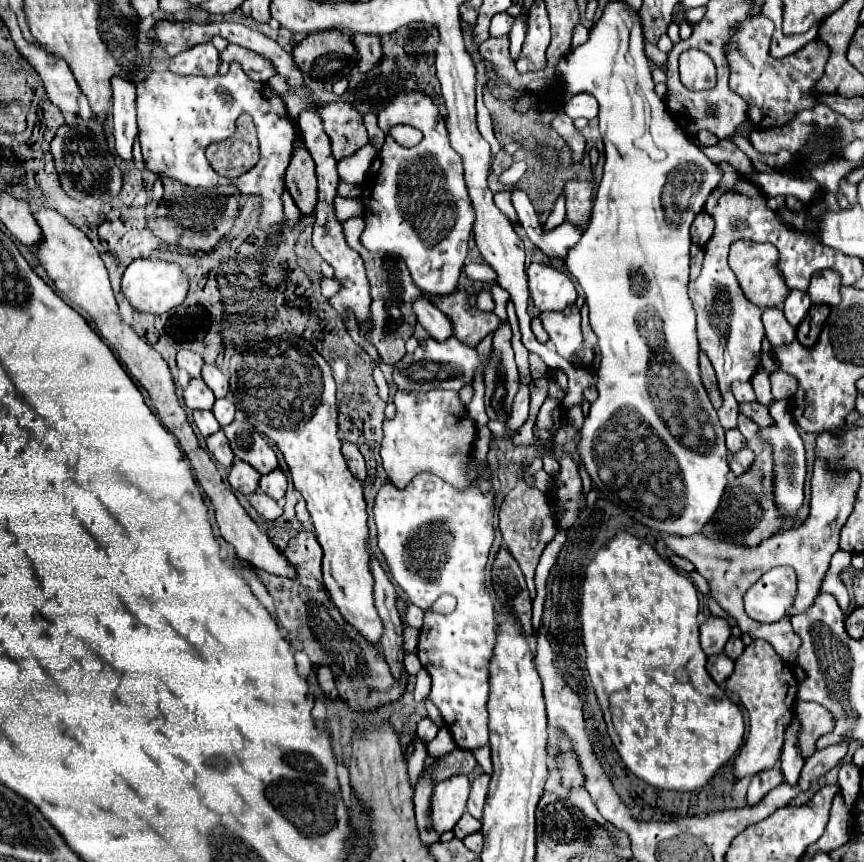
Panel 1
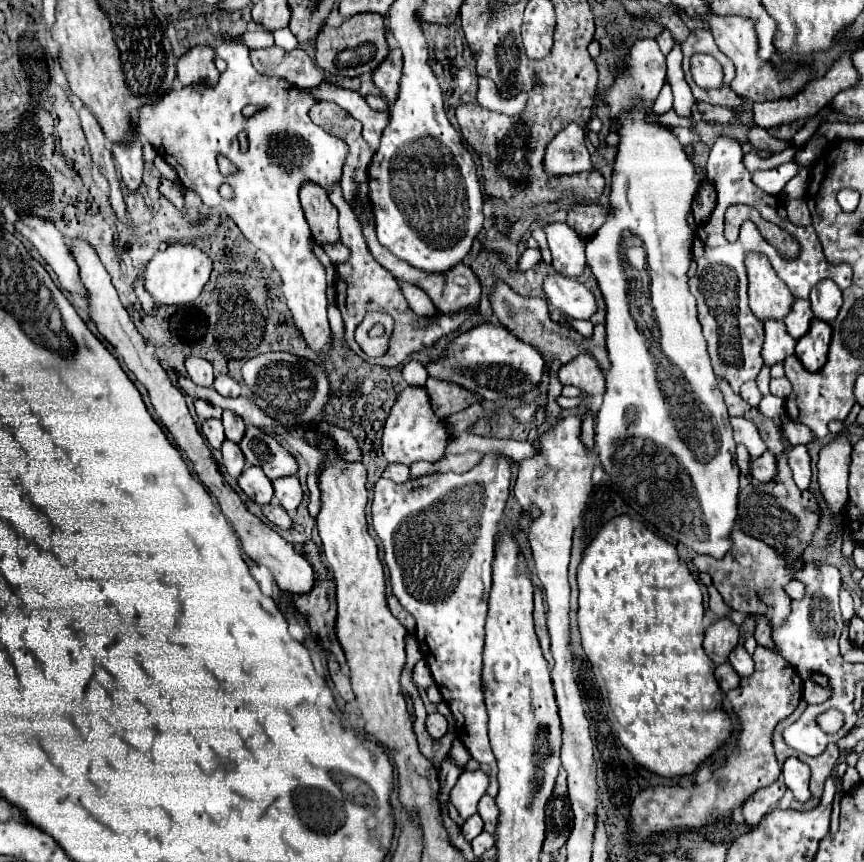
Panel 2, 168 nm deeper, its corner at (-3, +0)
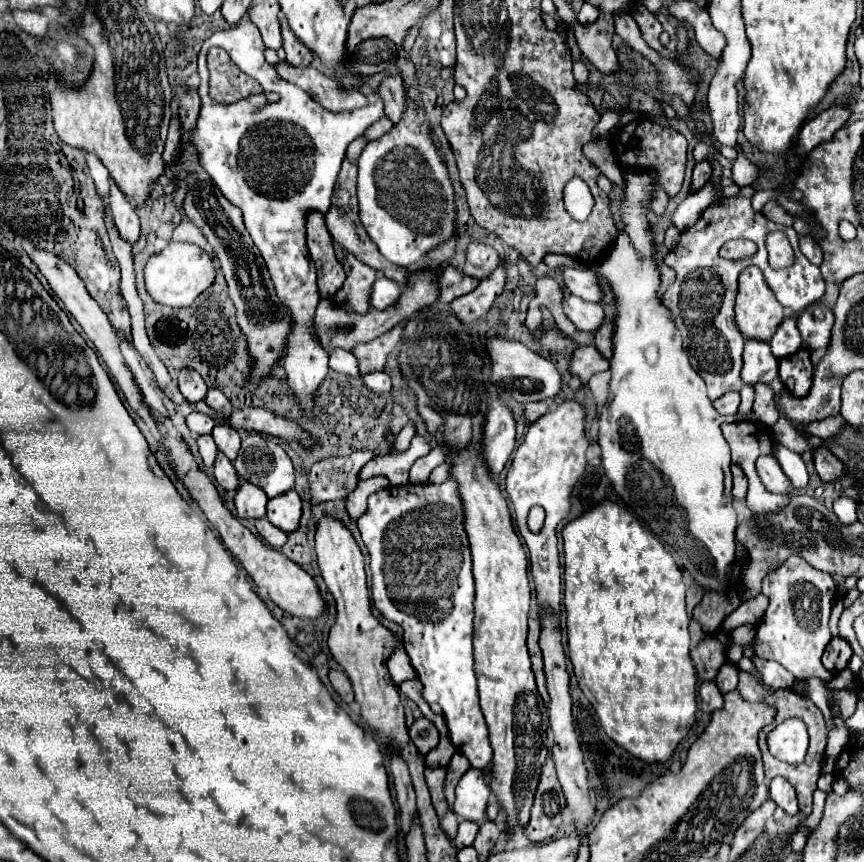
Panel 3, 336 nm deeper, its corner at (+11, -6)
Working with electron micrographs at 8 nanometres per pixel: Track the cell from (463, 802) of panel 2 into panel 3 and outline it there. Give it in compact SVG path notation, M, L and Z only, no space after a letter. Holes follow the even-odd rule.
M468 769L460 783L456 785L454 813L462 819L482 823L486 819L486 805L490 797L490 787L484 781L480 769Z

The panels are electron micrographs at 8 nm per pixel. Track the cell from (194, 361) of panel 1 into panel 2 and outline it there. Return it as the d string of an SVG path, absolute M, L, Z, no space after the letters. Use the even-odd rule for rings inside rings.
M188 357L186 359L186 371L190 375L190 379L196 385L204 385L210 387L214 383L214 371L212 371L212 363L200 357Z

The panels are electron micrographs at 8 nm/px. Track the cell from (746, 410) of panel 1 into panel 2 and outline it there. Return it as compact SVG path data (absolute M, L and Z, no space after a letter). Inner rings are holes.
M790 419L780 421L780 431L782 431L782 435L788 439L790 445L806 445L806 443L810 443L812 437L814 437L812 431L810 431L806 425L796 423L796 421L790 421Z

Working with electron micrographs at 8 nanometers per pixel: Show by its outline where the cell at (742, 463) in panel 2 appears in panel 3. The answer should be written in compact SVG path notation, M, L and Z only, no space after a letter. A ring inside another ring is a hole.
M732 465L732 475L734 475L732 495L734 495L734 499L744 499L746 497L746 477L744 477L744 471L738 465Z

